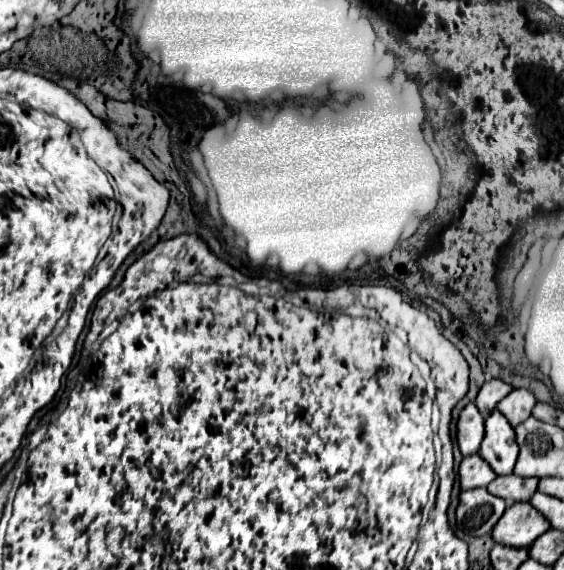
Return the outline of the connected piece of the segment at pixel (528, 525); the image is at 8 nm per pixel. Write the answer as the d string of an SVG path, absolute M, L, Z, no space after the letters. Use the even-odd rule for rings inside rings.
M516 502L504 510L502 518L492 528L492 540L514 548L526 548L532 538L538 538L548 528L544 516L532 510L530 502Z

